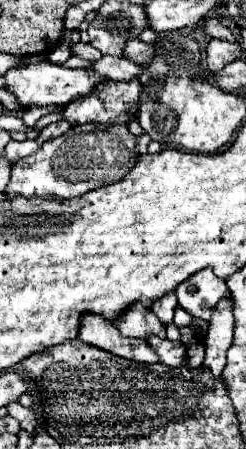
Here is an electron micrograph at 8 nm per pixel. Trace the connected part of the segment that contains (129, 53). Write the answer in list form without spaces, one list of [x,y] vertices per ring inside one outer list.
[[[128,40],[122,56],[136,64],[146,64],[146,60],[150,60],[150,56],[154,56],[154,46],[144,44],[142,40]]]

